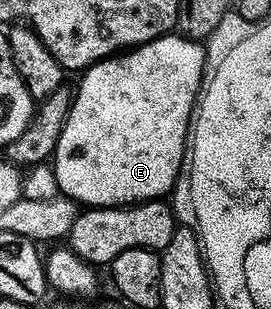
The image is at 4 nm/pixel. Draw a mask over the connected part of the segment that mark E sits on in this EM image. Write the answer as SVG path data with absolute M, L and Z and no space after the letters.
M176 32L83 71L54 155L59 193L84 208L126 206L171 195L203 75L204 46Z

